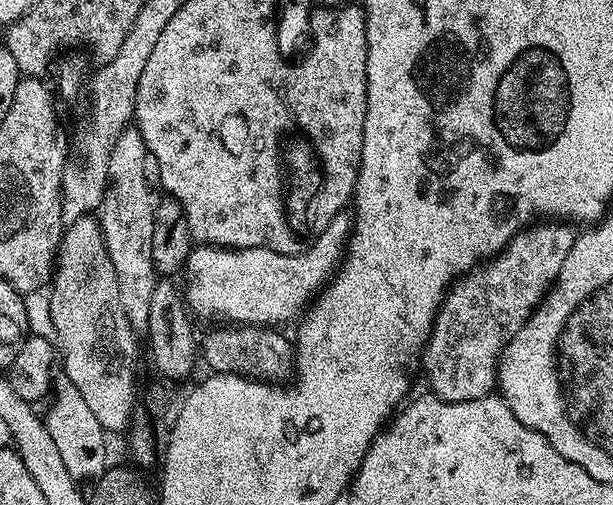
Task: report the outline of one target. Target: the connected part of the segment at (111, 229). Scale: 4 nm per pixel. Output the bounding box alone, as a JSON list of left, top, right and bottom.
[98,128,158,332]

